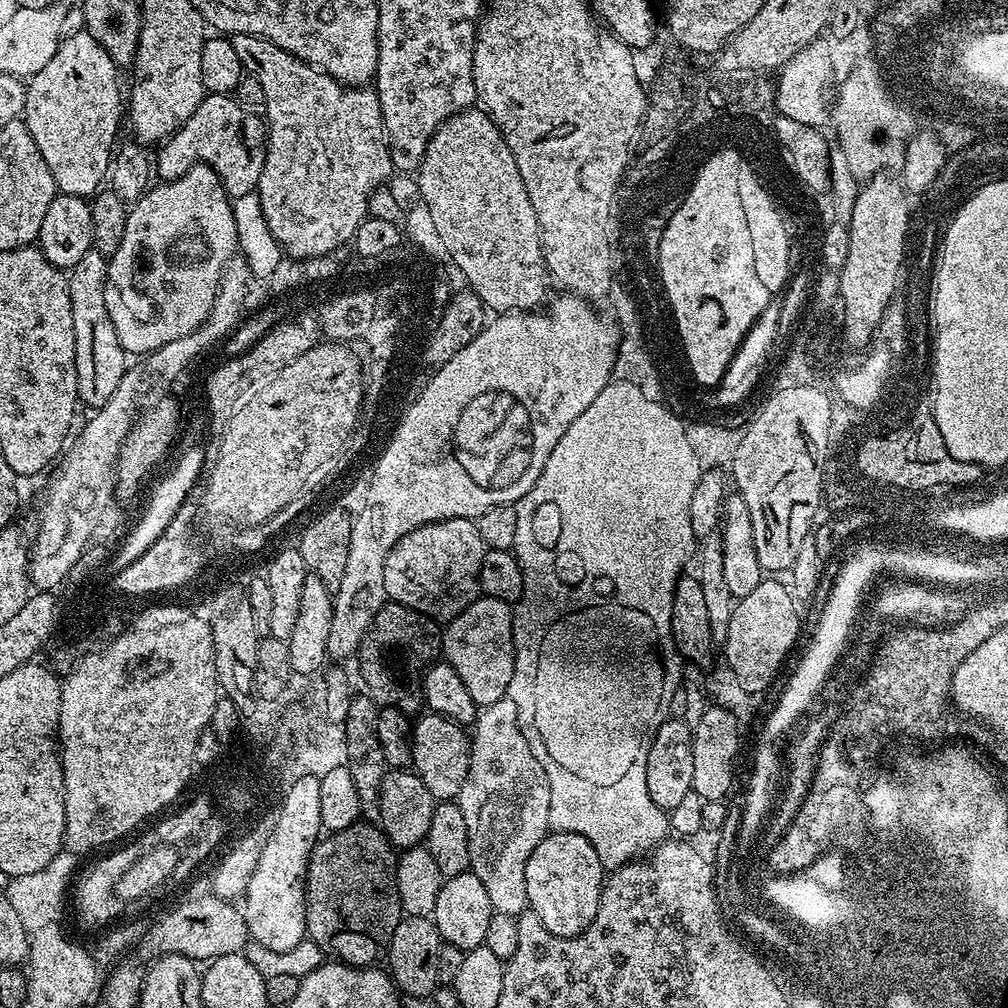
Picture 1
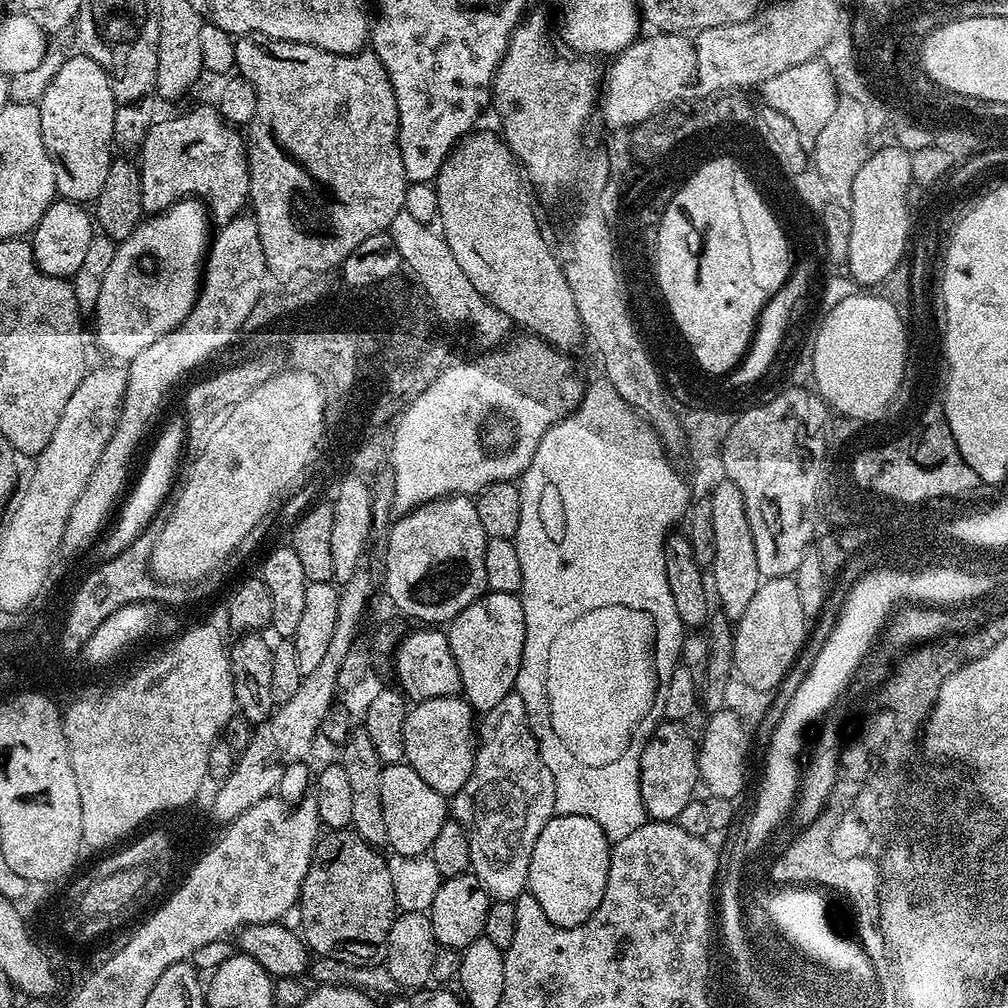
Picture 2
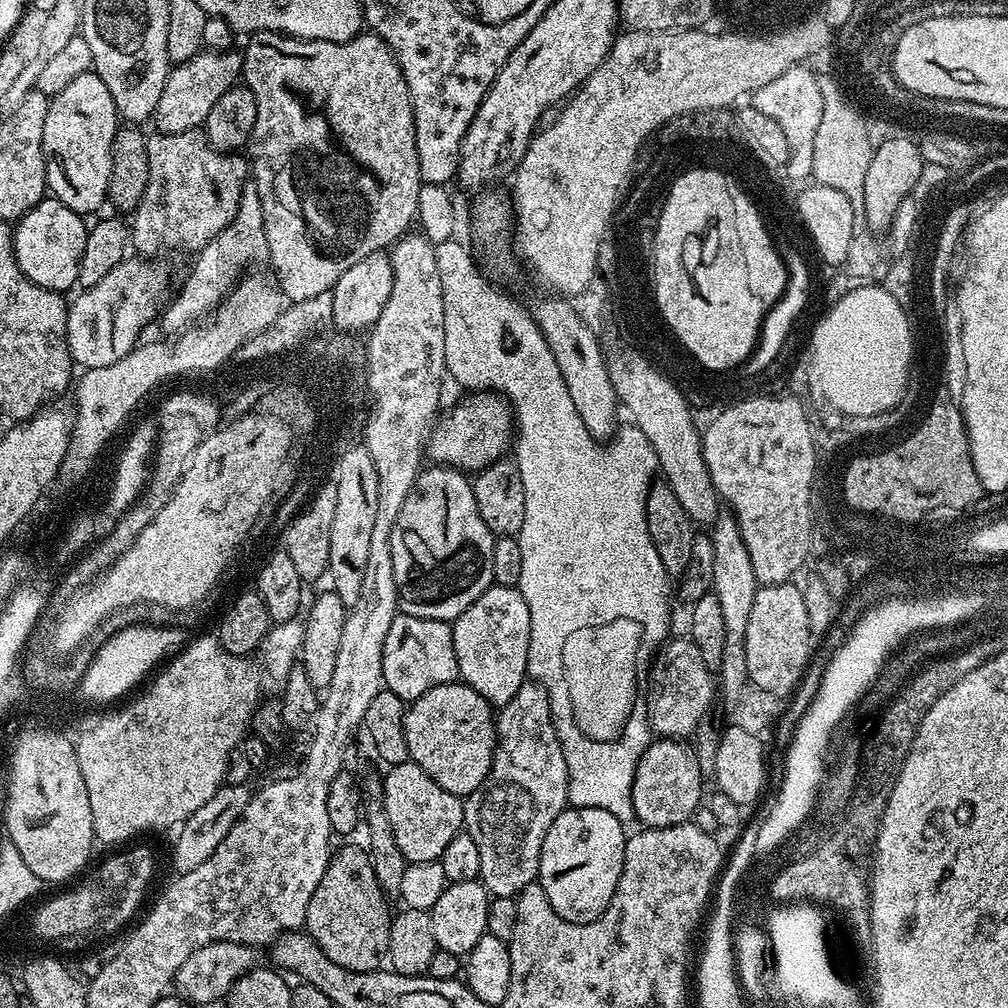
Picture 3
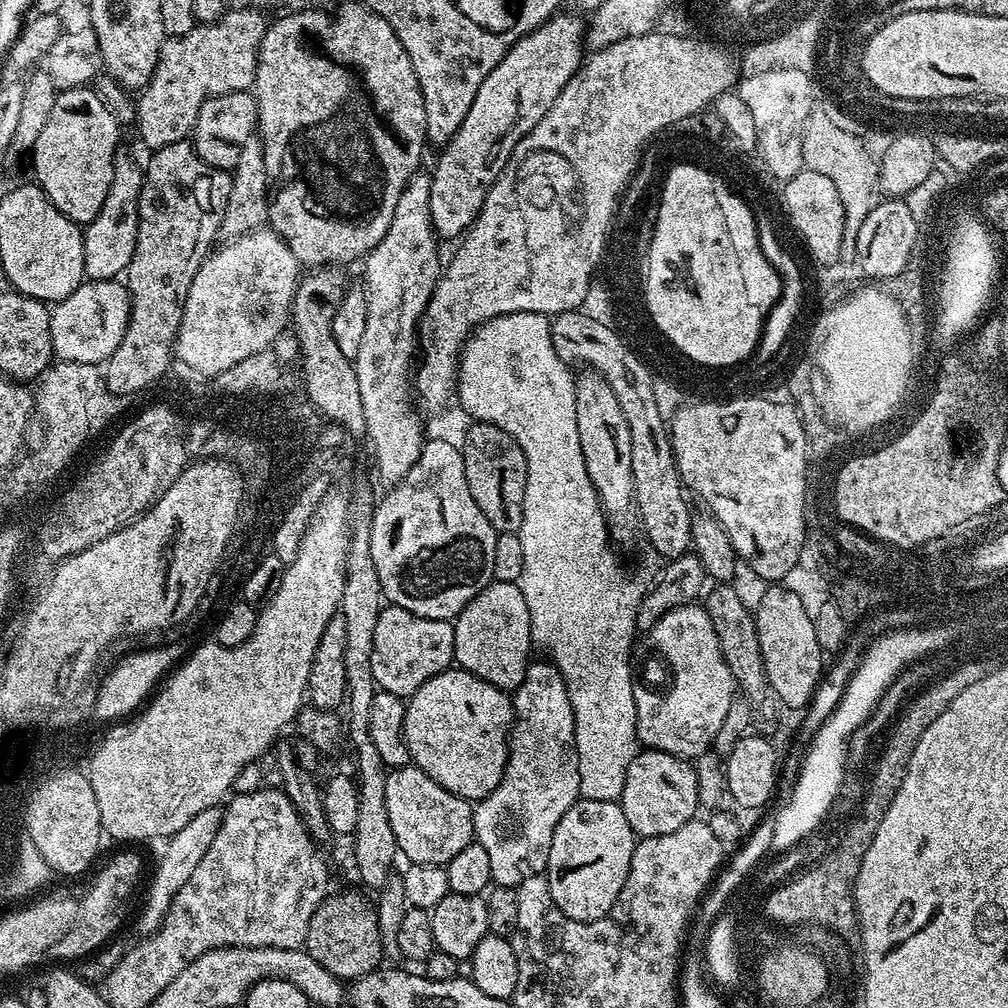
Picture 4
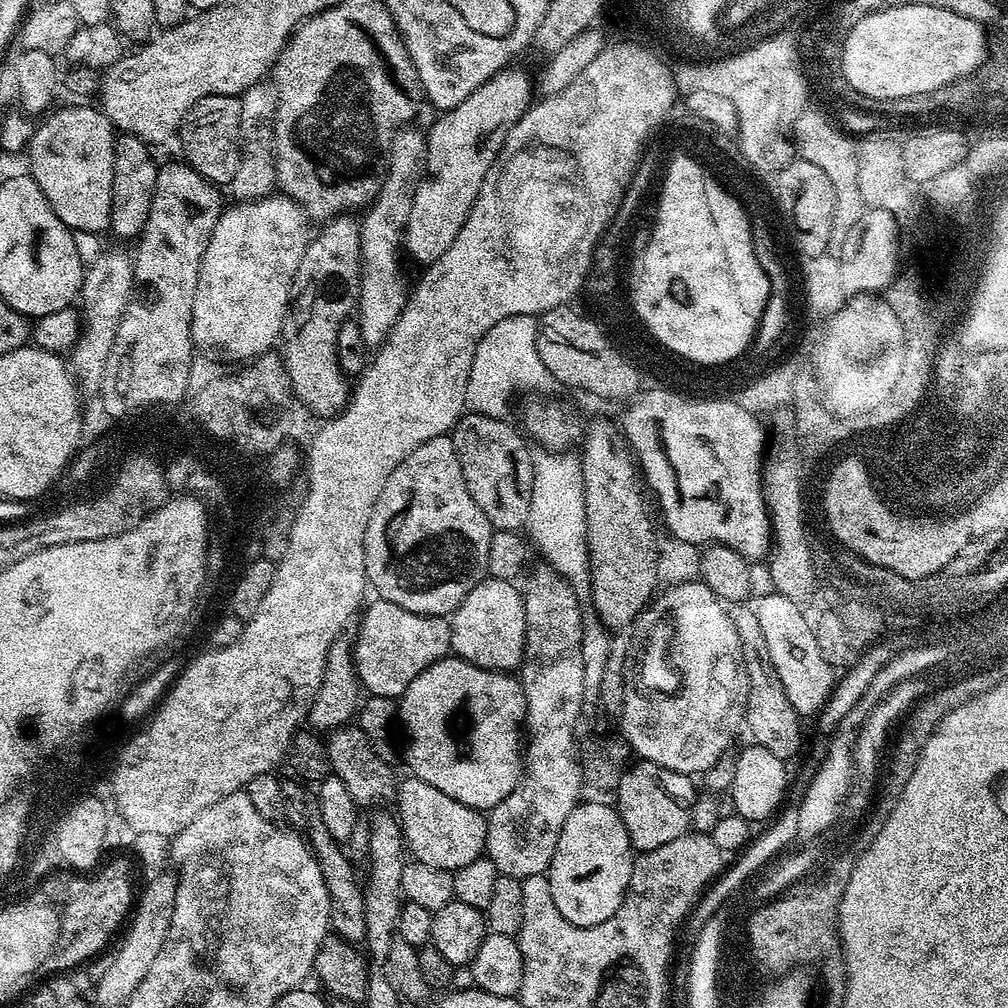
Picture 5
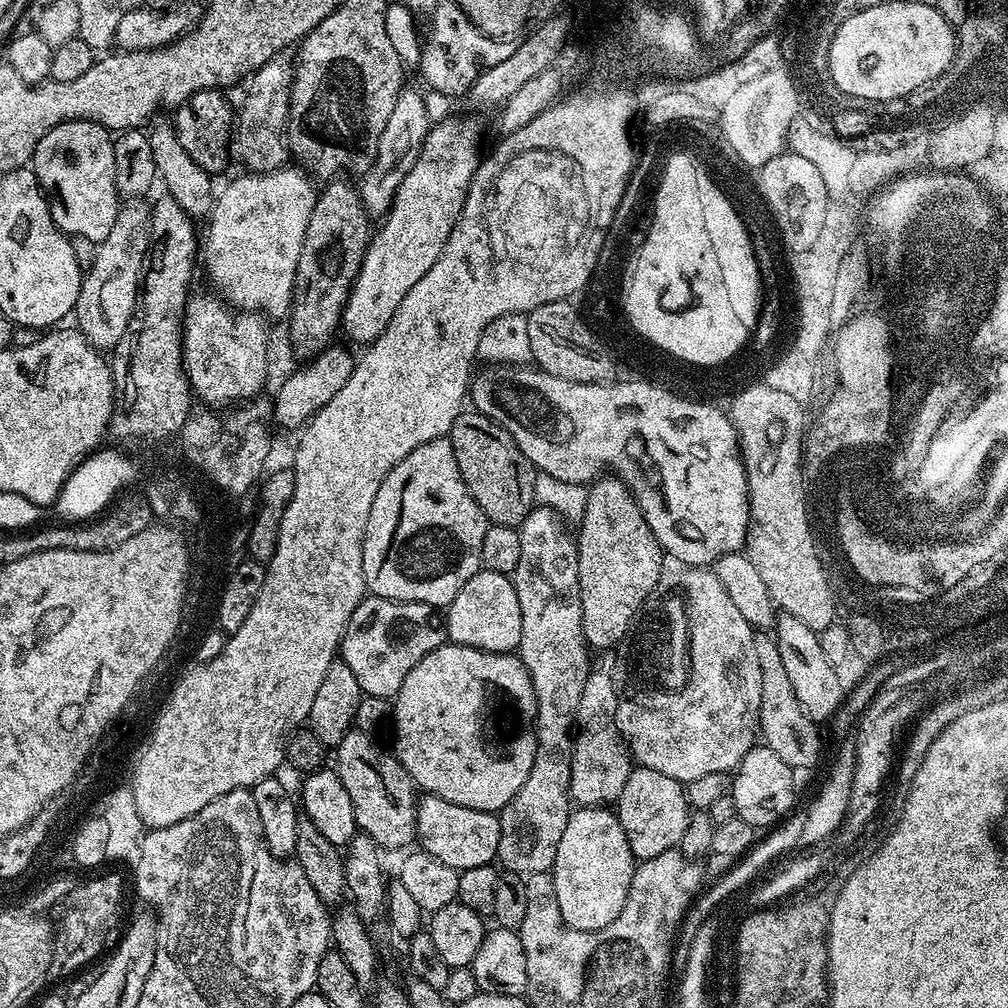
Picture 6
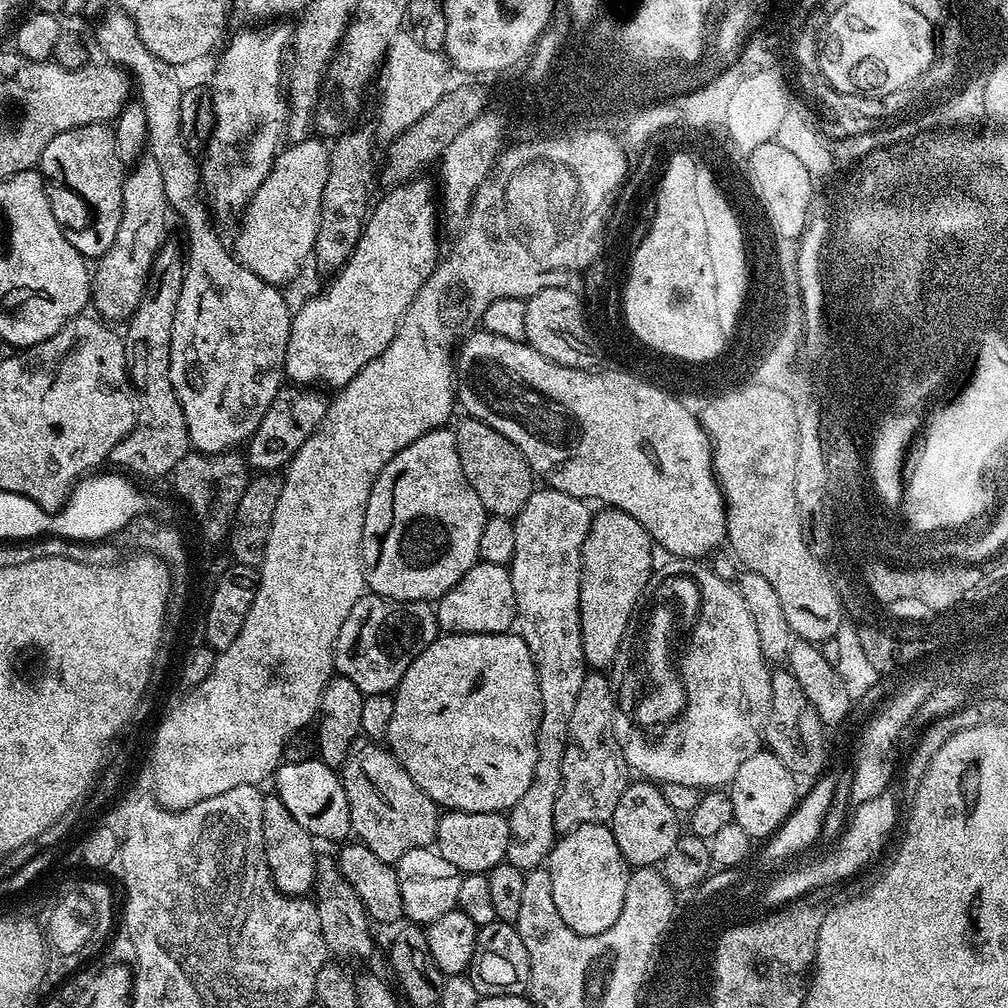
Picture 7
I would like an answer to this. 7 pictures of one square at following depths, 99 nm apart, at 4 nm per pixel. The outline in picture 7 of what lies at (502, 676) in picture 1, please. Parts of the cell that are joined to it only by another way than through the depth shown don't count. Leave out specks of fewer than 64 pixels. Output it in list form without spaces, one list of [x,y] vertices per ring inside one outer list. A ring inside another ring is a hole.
[[[477,562],[445,595],[435,601],[436,620],[445,633],[498,634],[516,623],[516,599],[511,571],[502,564]]]

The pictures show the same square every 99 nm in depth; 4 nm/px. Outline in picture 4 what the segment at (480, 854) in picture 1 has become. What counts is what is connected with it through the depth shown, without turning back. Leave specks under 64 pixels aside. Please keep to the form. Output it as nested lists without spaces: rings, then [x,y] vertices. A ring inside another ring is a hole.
[[[533,659],[526,670],[526,678],[514,689],[514,723],[508,737],[508,761],[502,778],[486,798],[475,801],[472,809],[475,843],[486,849],[490,857],[492,884],[502,888],[517,888],[526,878],[539,876],[548,867],[550,842],[554,830],[562,822],[562,814],[581,799],[578,754],[576,753],[576,727],[570,694],[562,674],[547,659]]]

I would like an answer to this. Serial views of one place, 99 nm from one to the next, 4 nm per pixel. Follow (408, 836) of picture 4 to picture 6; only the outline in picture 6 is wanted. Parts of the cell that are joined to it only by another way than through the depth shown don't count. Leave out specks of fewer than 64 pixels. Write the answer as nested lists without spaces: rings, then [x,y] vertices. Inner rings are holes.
[[[437,796],[419,797],[416,805],[416,840],[419,847],[439,864],[457,870],[492,864],[496,860],[500,817],[494,812],[470,810],[470,806],[458,806]]]

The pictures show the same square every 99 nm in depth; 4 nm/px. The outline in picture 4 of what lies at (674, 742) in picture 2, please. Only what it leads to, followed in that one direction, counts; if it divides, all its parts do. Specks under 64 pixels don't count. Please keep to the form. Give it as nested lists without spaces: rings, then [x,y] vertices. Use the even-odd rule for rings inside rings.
[[[644,748],[626,770],[626,782],[618,801],[630,830],[638,838],[654,838],[658,834],[674,834],[678,826],[686,826],[698,812],[698,782],[696,769],[683,756],[666,754],[662,750]]]

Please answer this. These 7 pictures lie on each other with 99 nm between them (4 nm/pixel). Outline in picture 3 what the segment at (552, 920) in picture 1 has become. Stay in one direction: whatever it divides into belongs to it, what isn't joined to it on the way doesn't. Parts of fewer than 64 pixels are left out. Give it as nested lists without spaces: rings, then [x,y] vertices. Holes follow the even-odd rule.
[[[569,806],[554,818],[554,826],[546,830],[546,842],[542,842],[538,882],[558,918],[575,924],[594,922],[610,906],[610,898],[618,890],[618,878],[622,878],[624,828],[625,821],[601,808]]]

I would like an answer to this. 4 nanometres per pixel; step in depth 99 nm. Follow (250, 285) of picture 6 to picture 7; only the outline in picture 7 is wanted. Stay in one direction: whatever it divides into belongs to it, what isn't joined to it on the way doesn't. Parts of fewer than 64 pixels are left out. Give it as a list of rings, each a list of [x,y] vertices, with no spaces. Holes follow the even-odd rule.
[[[310,136],[281,151],[272,164],[266,182],[258,186],[239,217],[240,229],[236,232],[234,255],[267,284],[284,286],[315,249],[322,191],[329,177],[331,152],[329,145],[320,140]]]

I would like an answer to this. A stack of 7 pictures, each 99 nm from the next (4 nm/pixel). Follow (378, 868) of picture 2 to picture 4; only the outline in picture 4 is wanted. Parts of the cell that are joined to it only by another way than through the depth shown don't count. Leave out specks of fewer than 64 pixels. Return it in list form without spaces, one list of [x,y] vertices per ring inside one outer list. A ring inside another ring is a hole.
[[[340,892],[337,896],[325,896],[314,912],[314,918],[310,920],[306,951],[310,958],[314,958],[314,962],[326,966],[330,974],[343,982],[351,982],[359,976],[377,971],[385,959],[376,909],[373,901],[368,901],[363,896],[365,893],[360,892]]]

